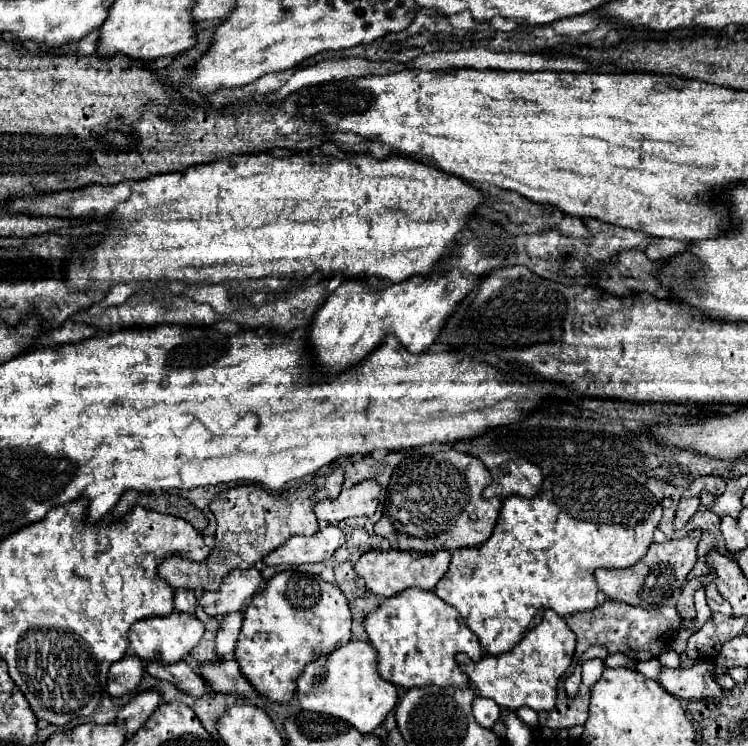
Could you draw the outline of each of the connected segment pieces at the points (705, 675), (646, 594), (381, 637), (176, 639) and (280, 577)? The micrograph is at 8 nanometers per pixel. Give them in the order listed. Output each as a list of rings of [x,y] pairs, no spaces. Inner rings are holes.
[[[700,658],[694,662],[694,666],[662,668],[658,682],[676,698],[720,702],[724,690],[716,682],[714,668],[716,668],[716,660]]]
[[[700,530],[688,532],[680,540],[668,540],[662,544],[650,544],[648,552],[644,558],[640,558],[634,566],[630,568],[598,568],[596,570],[596,580],[598,588],[610,598],[618,602],[626,602],[630,606],[640,606],[640,608],[658,608],[662,606],[668,598],[676,594],[676,590],[682,588],[688,572],[696,564],[696,546],[700,540]]]
[[[408,588],[366,616],[364,628],[370,644],[378,652],[378,672],[384,680],[402,688],[422,686],[468,686],[468,676],[458,668],[456,654],[464,652],[474,662],[482,658],[482,646],[476,634],[466,626],[464,618],[434,592]]]
[[[172,612],[166,618],[156,616],[156,618],[136,622],[128,632],[128,640],[130,640],[130,646],[134,648],[138,658],[142,658],[146,662],[176,664],[192,652],[192,648],[202,640],[202,634],[204,634],[204,624],[196,616]]]
[[[286,570],[270,578],[266,588],[252,596],[244,612],[244,624],[240,630],[234,656],[240,664],[242,674],[250,680],[250,684],[254,686],[254,690],[258,690],[258,694],[264,694],[270,702],[290,702],[296,692],[296,680],[302,674],[304,666],[314,658],[330,654],[332,650],[350,642],[350,624],[352,614],[340,588],[328,584],[320,576]]]

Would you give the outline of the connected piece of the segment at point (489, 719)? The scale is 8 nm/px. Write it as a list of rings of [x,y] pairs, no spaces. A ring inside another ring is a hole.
[[[476,696],[472,702],[472,714],[480,726],[492,728],[492,724],[500,718],[500,706],[496,706],[496,702],[492,702],[490,698]]]

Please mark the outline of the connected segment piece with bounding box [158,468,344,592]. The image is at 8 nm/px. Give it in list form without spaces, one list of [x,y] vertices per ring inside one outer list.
[[[338,468],[328,476],[314,478],[300,488],[286,490],[284,494],[268,494],[262,486],[236,486],[226,494],[220,494],[210,504],[216,516],[216,546],[214,552],[204,562],[190,562],[180,556],[170,556],[158,566],[158,576],[166,580],[174,590],[178,588],[200,588],[204,592],[218,590],[224,578],[234,568],[250,568],[260,562],[266,554],[282,546],[290,536],[302,534],[312,536],[318,532],[318,522],[314,516],[314,504],[324,498],[336,498],[342,490],[344,472]]]

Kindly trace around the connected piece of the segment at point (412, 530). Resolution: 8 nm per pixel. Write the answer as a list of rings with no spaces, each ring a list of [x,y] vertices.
[[[414,452],[400,460],[400,466],[392,470],[388,486],[382,490],[382,518],[376,522],[374,532],[390,542],[390,548],[402,552],[422,552],[432,554],[438,550],[456,550],[456,548],[478,548],[482,546],[496,524],[502,502],[498,498],[482,498],[482,490],[490,484],[490,472],[484,468],[478,458],[462,452],[434,452],[420,454]]]

